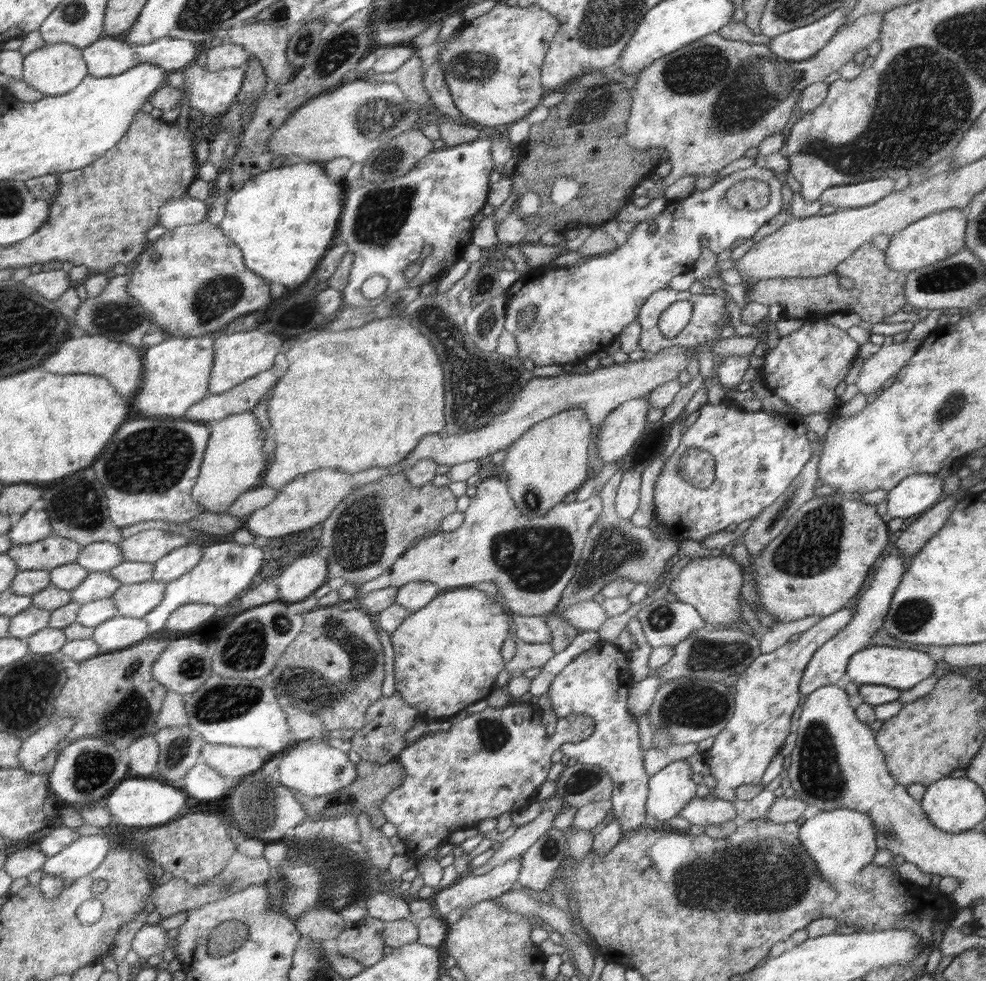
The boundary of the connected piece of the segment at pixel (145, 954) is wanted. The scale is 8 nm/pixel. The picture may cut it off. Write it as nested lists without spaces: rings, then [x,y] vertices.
[[[158,924],[143,925],[131,942],[132,951],[136,952],[142,961],[158,954],[168,955],[168,946],[171,941],[166,931]]]

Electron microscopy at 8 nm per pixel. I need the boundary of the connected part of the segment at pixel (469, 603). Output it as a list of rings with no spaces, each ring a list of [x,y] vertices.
[[[461,586],[458,589],[446,590],[444,594],[432,599],[426,607],[413,611],[413,614],[391,633],[395,652],[395,690],[408,704],[416,708],[420,720],[431,722],[432,718],[448,718],[462,708],[486,698],[490,690],[493,690],[492,686],[504,668],[500,648],[510,630],[510,620],[504,606],[499,599],[493,599],[484,591],[473,586]]]

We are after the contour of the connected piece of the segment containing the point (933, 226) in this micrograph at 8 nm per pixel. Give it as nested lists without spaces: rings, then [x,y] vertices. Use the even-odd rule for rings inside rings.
[[[949,208],[930,216],[916,220],[890,237],[890,243],[883,253],[885,263],[892,270],[919,270],[924,266],[933,265],[940,260],[948,259],[965,248],[965,230],[967,213],[960,208]]]

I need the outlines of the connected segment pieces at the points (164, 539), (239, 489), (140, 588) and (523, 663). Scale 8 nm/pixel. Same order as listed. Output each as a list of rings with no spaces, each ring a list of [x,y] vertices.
[[[148,529],[123,539],[118,545],[124,561],[153,563],[189,542],[190,538],[180,532]]]
[[[251,410],[227,416],[212,427],[210,440],[205,448],[202,465],[196,482],[191,490],[191,498],[202,505],[208,512],[226,513],[233,506],[242,492],[252,488],[264,470],[264,446],[266,432],[256,422],[256,415]]]
[[[150,579],[146,582],[123,585],[112,595],[118,615],[143,618],[161,603],[166,590],[166,582]]]
[[[515,639],[516,654],[508,662],[505,670],[510,674],[515,670],[523,672],[528,668],[540,668],[555,656],[550,643],[530,644]]]

